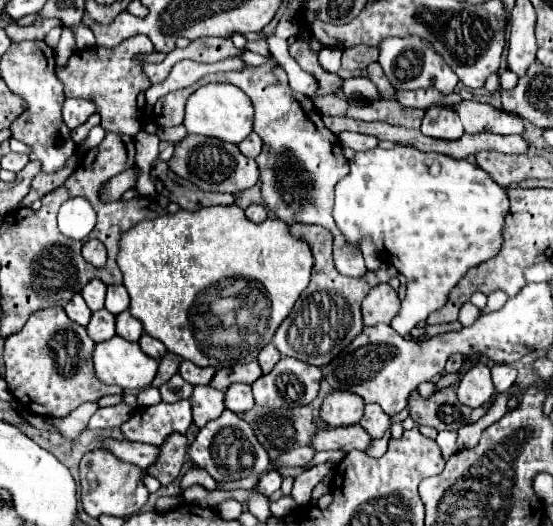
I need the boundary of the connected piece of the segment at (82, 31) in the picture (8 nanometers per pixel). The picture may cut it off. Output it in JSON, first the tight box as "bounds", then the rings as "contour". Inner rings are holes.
{"bounds":[63,22,95,50],"contour":[[[79,22],[77,26],[63,24],[63,28],[69,28],[75,34],[75,42],[77,42],[77,48],[79,50],[85,50],[85,48],[93,48],[95,46],[95,36],[93,36],[93,32],[89,32],[91,28],[85,22]]]}

